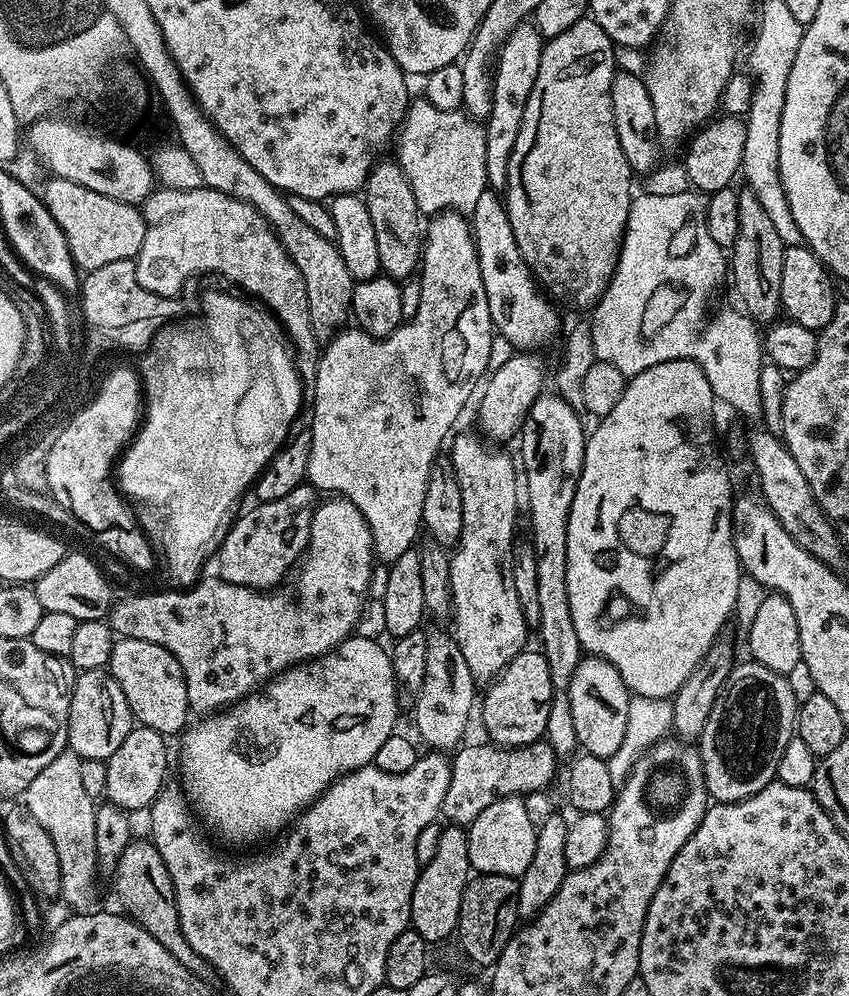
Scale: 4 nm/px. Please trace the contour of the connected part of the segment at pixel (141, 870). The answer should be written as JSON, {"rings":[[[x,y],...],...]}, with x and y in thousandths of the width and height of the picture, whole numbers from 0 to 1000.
{"rings":[[[157,841],[152,843],[148,853],[139,861],[134,872],[137,879],[137,896],[146,907],[145,915],[154,923],[168,930],[172,938],[181,942],[190,950],[196,950],[214,970],[219,970],[229,979],[245,982],[251,979],[250,971],[229,954],[224,954],[224,946],[212,933],[210,926],[210,906],[205,902],[205,886],[200,886],[200,873],[196,873],[196,865],[191,865],[191,857],[179,848],[178,842]]]}

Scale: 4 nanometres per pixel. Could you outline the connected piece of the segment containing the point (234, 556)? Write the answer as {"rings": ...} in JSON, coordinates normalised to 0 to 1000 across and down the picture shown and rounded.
{"rings":[[[359,484],[332,500],[303,505],[303,510],[285,515],[283,519],[279,517],[272,523],[273,530],[271,526],[264,535],[264,543],[259,545],[258,581],[307,592],[326,589],[350,569],[353,559],[358,557],[367,515],[372,513],[373,505],[373,491]]]}

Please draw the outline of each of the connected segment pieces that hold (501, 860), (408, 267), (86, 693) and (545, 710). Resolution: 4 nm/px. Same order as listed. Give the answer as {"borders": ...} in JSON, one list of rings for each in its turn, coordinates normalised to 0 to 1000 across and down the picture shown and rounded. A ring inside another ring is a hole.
{"borders":[[[[611,798],[582,804],[550,828],[551,866],[562,877],[610,882],[629,861],[633,828]]],[[[462,159],[451,161],[439,165],[429,184],[426,196],[431,211],[436,211],[436,223],[441,223],[448,272],[468,283],[475,283],[497,265],[497,214],[471,166]]],[[[117,671],[115,673],[101,673],[91,678],[91,683],[86,682],[82,687],[84,699],[80,717],[80,735],[78,738],[79,750],[87,757],[92,757],[95,763],[120,763],[126,764],[139,749],[144,749],[148,737],[158,729],[155,714],[148,705],[148,697],[144,697],[144,689],[132,680],[131,675]]],[[[636,653],[609,657],[574,691],[568,707],[570,703],[570,731],[578,746],[590,751],[612,751],[616,747],[633,746],[642,738],[651,691],[644,662]]]]}

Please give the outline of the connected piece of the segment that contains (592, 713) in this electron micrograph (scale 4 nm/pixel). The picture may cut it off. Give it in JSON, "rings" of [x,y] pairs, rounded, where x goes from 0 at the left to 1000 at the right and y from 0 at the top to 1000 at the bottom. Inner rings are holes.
{"rings":[[[693,657],[681,664],[668,692],[682,750],[701,759],[721,759],[733,747],[742,702],[733,677],[728,677],[728,673],[723,673],[723,669],[718,669],[718,665],[708,659]]]}

